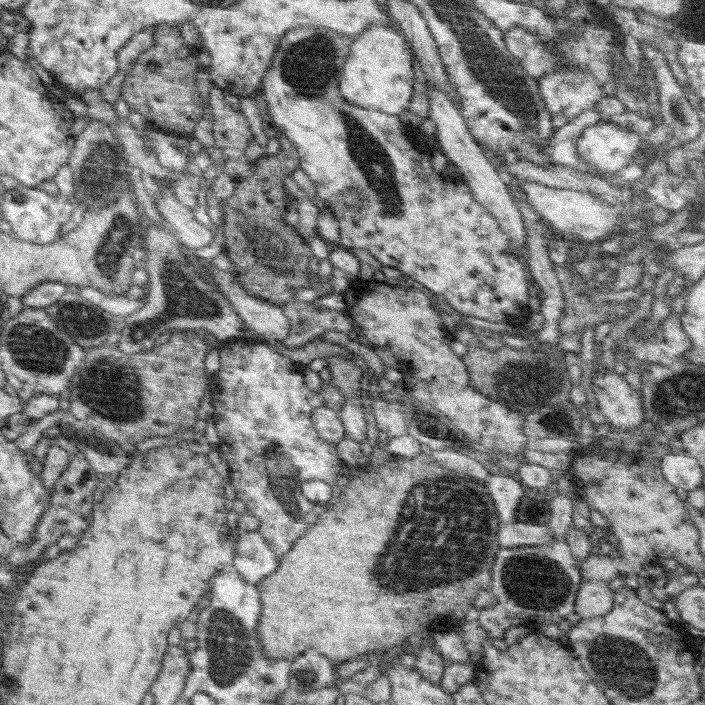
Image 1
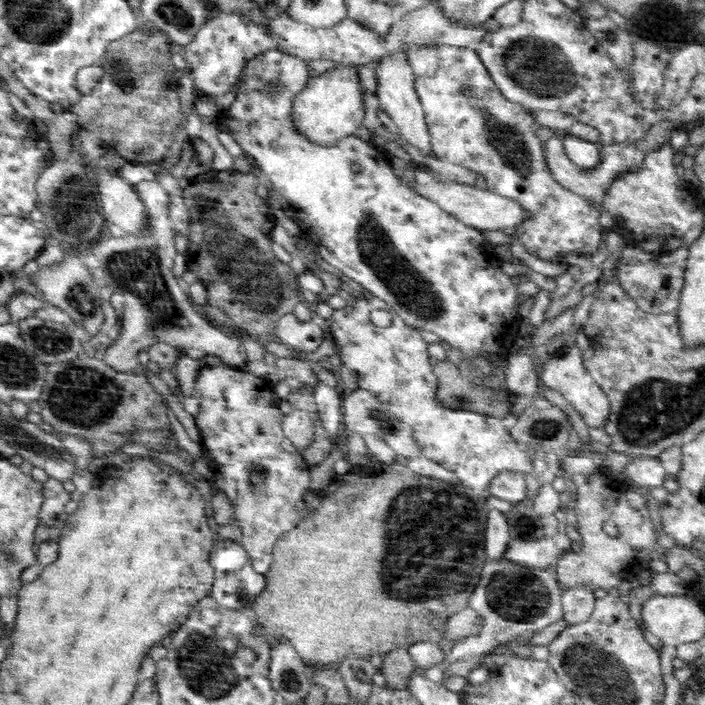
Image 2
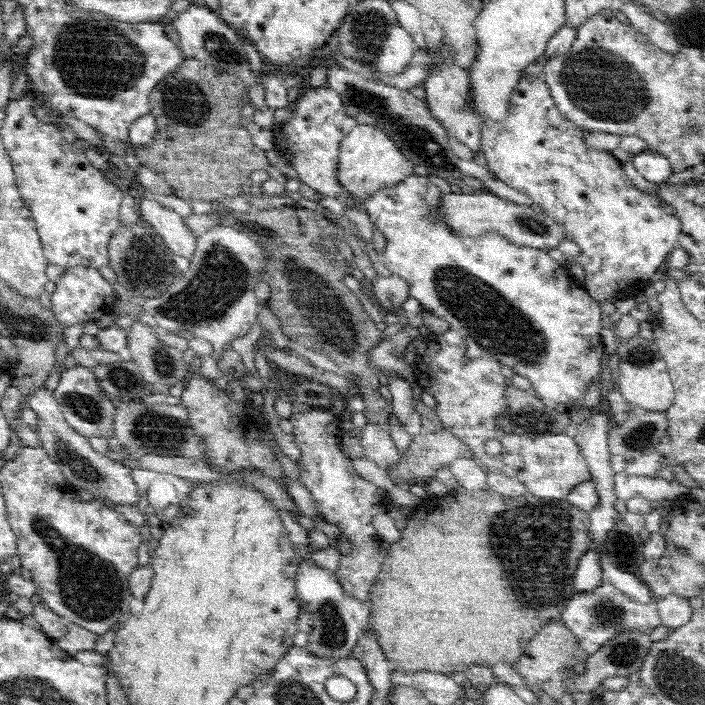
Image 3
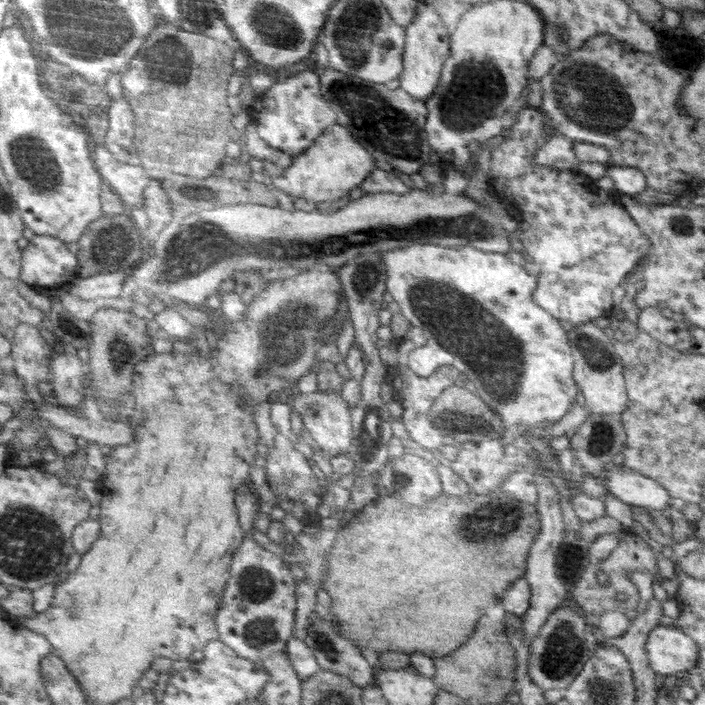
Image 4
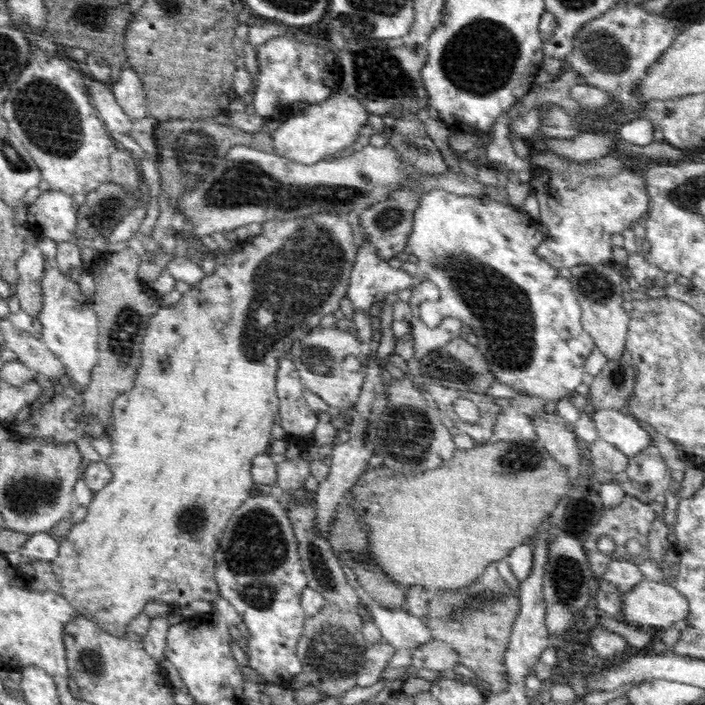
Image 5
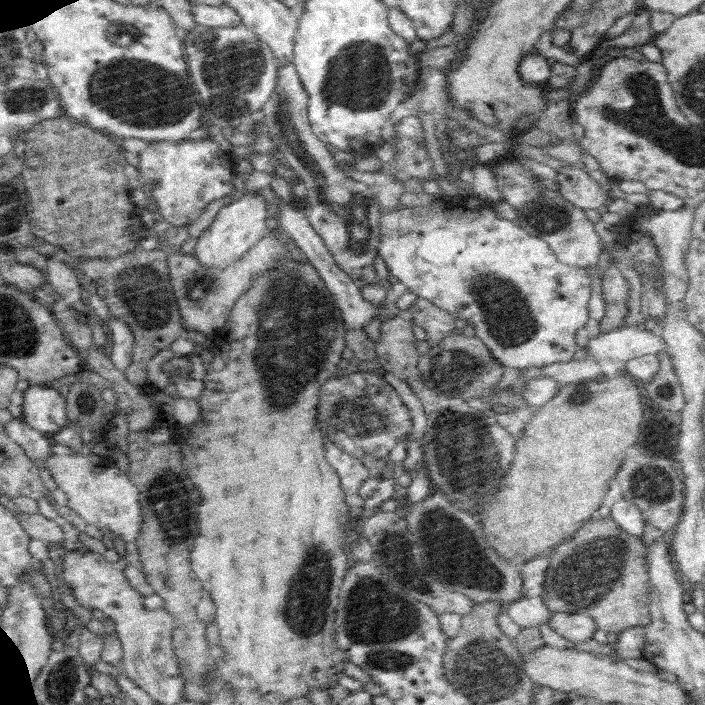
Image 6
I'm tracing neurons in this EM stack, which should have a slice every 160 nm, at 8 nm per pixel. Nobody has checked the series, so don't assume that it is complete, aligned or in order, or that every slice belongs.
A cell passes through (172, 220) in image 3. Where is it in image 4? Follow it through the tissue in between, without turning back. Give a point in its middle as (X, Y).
(129, 181)

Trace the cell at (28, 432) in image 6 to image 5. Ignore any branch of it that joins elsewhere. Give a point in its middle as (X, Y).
(32, 267)

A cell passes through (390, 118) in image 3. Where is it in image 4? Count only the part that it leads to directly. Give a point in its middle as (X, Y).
(391, 124)

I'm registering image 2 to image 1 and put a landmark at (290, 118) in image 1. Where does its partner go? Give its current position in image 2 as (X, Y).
(260, 136)

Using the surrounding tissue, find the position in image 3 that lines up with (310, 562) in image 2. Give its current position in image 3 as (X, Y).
(398, 591)

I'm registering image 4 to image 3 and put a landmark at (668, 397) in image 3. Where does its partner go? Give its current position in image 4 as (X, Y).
(621, 414)

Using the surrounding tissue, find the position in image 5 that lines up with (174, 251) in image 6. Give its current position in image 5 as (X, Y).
(240, 135)

